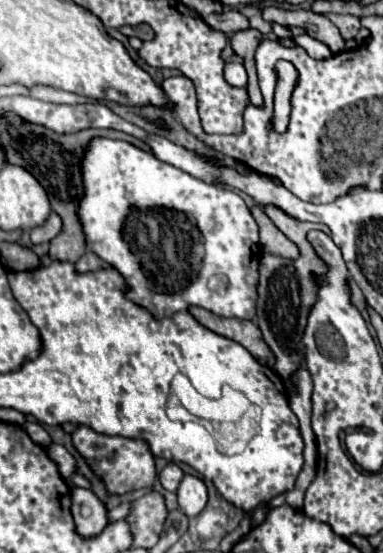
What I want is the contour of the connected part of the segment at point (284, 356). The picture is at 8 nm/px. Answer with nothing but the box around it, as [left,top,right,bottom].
[257,205,327,379]

